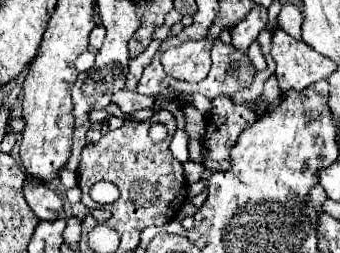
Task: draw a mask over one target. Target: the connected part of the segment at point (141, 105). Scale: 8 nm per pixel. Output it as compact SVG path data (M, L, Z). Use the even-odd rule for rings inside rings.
M119 90L112 96L112 102L115 102L125 114L131 114L135 110L147 110L153 108L153 98L141 96L137 92L129 92L129 90Z

